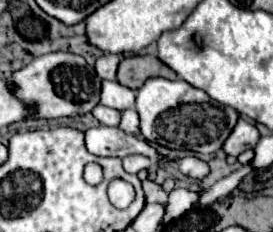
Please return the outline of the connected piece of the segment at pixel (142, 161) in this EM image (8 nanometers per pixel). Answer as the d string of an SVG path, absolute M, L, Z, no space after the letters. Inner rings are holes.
M128 155L128 157L122 159L122 163L124 163L124 171L126 173L134 173L136 175L138 171L148 169L152 161L148 157L144 157L144 155Z

